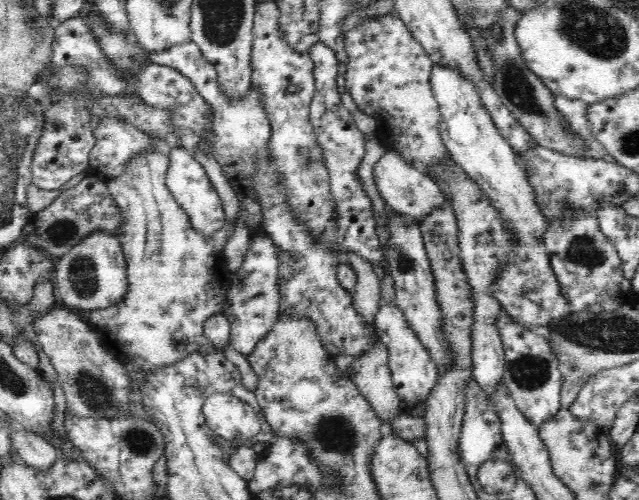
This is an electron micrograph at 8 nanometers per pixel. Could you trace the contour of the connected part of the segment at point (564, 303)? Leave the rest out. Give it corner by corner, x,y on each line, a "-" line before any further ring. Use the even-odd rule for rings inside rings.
433,64
429,80
441,113
439,132
451,159
457,162
466,174
478,184
480,190
488,196
488,202
498,210
500,218
504,218
504,226
508,230
512,230
512,234
516,234
516,255
512,255
512,261
508,261
504,271
500,271
496,275
496,279
490,287
490,294
502,304
503,309
514,318
515,322
522,325
544,325
550,330
554,323
560,323
560,319
564,319
564,316
572,311
570,311
568,300
563,296
560,283
557,282
556,275
554,275
548,250
543,243
547,221
539,210
536,194
528,183
525,170
518,164
518,155
494,125
491,115
480,100
480,94
476,90
474,82
460,74
456,68
438,64

